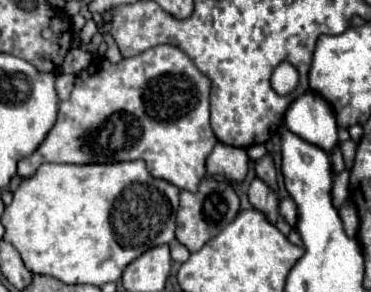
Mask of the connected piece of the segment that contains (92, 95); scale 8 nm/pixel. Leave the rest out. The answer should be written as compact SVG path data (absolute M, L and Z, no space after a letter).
M161 44L149 48L133 58L123 58L119 64L111 64L105 58L93 60L83 72L77 74L75 88L67 102L59 104L59 116L49 130L41 146L17 166L21 178L33 176L43 162L65 164L95 164L95 162L121 162L121 160L145 160L147 170L155 178L163 178L181 190L197 192L201 178L207 176L207 156L211 154L217 138L209 126L209 94L211 80L193 66L191 58L177 46Z

